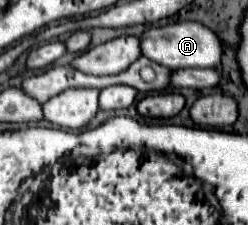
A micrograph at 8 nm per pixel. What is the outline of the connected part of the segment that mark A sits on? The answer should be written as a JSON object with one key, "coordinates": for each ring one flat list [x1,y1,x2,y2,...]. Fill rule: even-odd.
{"coordinates":[[177,22,169,26,151,26,141,34,141,56,157,62,169,70,177,68,217,68,221,60,219,38,199,22]]}

